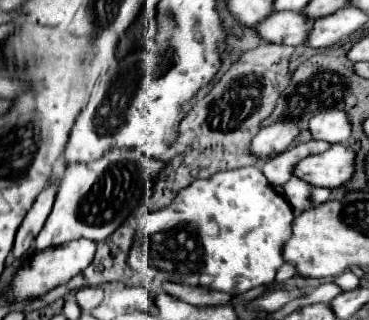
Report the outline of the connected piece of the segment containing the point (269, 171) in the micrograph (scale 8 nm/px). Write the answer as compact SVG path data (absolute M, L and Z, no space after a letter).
M307 141L307 143L299 143L275 157L271 157L269 161L265 161L262 172L271 183L271 185L284 185L292 177L295 161L301 161L307 155L315 155L315 153L325 153L331 145L327 141Z

